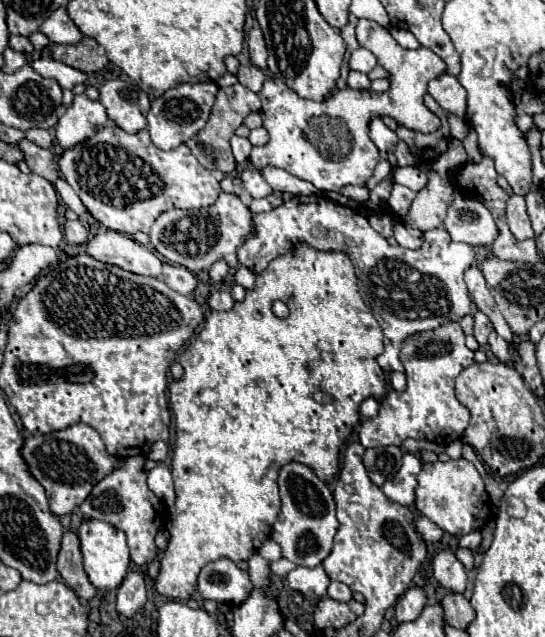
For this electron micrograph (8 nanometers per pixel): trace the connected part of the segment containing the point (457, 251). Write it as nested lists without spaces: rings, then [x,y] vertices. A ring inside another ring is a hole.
[[[324,195],[292,197],[290,201],[282,203],[280,207],[276,207],[268,213],[254,215],[254,227],[256,227],[256,233],[252,237],[248,237],[248,243],[244,243],[244,247],[238,251],[238,261],[246,269],[250,269],[254,275],[260,275],[272,259],[288,253],[294,243],[304,243],[316,251],[340,251],[350,257],[352,265],[362,271],[362,273],[356,273],[358,287],[362,289],[360,293],[362,293],[364,301],[370,305],[372,315],[378,319],[378,323],[384,331],[384,337],[386,337],[384,339],[384,353],[376,357],[378,365],[382,369],[386,369],[386,373],[404,371],[404,365],[400,363],[398,353],[400,353],[402,341],[408,335],[436,329],[436,327],[450,323],[450,321],[460,321],[464,315],[470,313],[472,301],[470,301],[470,295],[468,295],[468,289],[464,283],[464,271],[474,261],[474,249],[468,247],[466,243],[454,243],[444,227],[432,229],[430,231],[430,245],[424,243],[422,249],[418,249],[418,251],[410,251],[400,245],[392,247],[392,245],[388,245],[388,241],[384,237],[376,235],[376,231],[372,231],[372,227],[368,227],[368,219],[364,215],[356,213],[350,207],[332,203]]]

